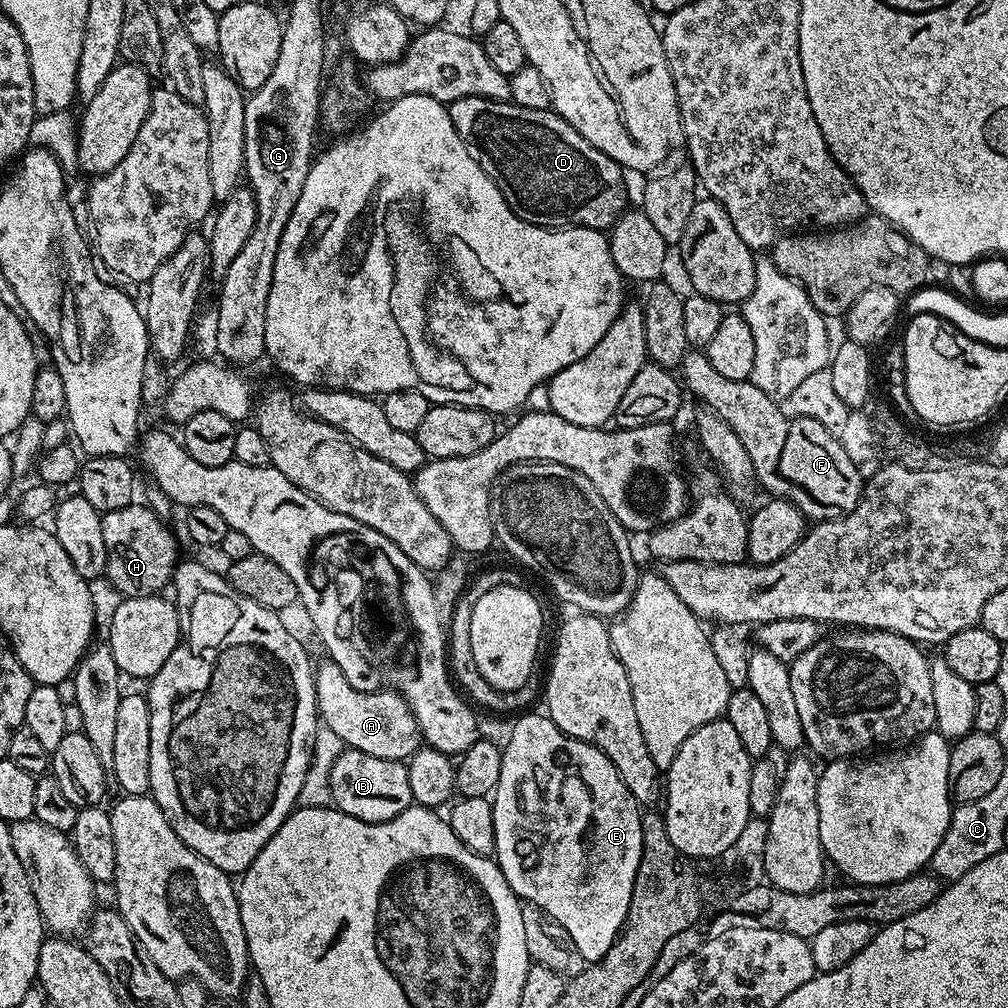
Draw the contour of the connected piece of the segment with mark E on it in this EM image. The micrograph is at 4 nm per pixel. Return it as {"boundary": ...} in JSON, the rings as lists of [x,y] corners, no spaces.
{"boundary":[[[547,714],[540,716],[524,716],[512,728],[508,736],[508,745],[503,745],[500,757],[502,758],[502,774],[498,774],[498,786],[491,797],[492,809],[494,810],[494,834],[496,835],[496,851],[494,859],[496,865],[502,870],[510,890],[519,896],[521,901],[538,906],[547,916],[554,918],[574,938],[574,946],[582,954],[585,962],[603,960],[606,950],[616,942],[624,921],[628,918],[628,907],[634,890],[634,878],[638,874],[638,862],[642,858],[642,815],[641,805],[630,794],[626,782],[618,774],[614,762],[602,754],[592,744],[581,740],[575,740],[573,736],[567,736],[559,726],[548,717]]]}

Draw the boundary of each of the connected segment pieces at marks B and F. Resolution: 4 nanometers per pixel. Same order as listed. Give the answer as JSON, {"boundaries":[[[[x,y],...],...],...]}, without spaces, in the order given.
{"boundaries":[[[[345,747],[338,762],[334,762],[334,770],[330,770],[330,790],[332,804],[341,812],[371,824],[381,824],[383,820],[394,818],[414,804],[405,761],[374,758],[374,754],[362,754],[349,747]]],[[[798,417],[793,419],[788,426],[786,434],[786,446],[782,446],[782,458],[780,459],[780,473],[788,479],[797,489],[800,488],[813,500],[810,508],[818,514],[820,520],[834,520],[838,516],[845,516],[854,510],[860,501],[860,493],[864,490],[865,477],[860,477],[861,469],[852,461],[850,454],[843,449],[839,439],[831,436],[822,426],[822,422],[816,422],[814,418]]]]}

